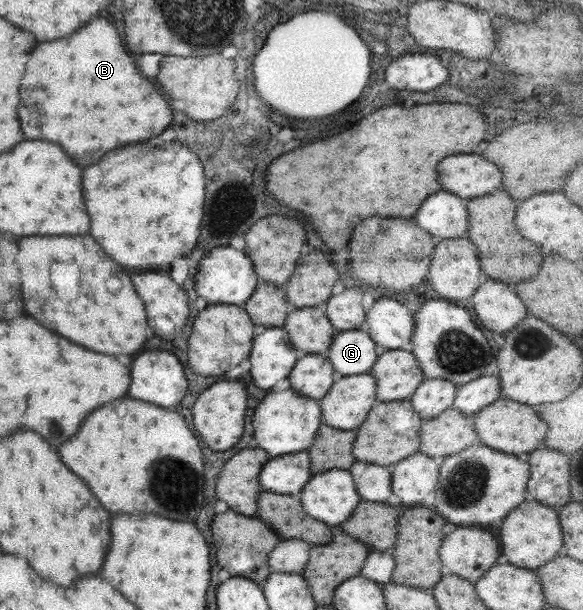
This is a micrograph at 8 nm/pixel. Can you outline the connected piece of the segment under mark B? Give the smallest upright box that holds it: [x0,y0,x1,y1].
[18,19,170,167]

